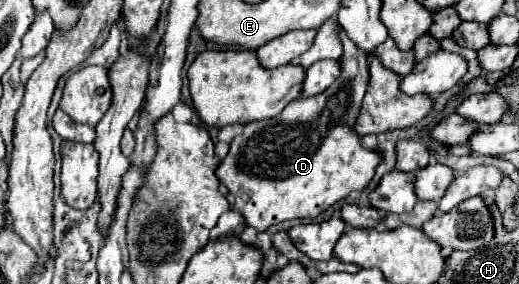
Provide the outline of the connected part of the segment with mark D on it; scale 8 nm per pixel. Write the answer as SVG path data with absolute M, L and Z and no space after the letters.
M338 27L338 37L342 41L344 53L340 57L340 77L334 81L334 85L316 97L304 97L300 101L288 103L284 111L272 119L246 123L244 131L230 143L230 151L216 171L218 179L222 185L226 185L234 199L232 207L242 215L244 223L256 231L264 231L270 225L286 219L314 219L336 201L366 189L376 165L382 161L380 153L364 149L358 135L352 133L352 125L358 117L368 87L368 53L348 39L342 27Z

